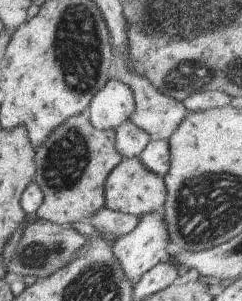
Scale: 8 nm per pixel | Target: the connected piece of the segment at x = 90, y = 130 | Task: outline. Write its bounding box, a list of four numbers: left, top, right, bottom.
[32,112,122,227]

